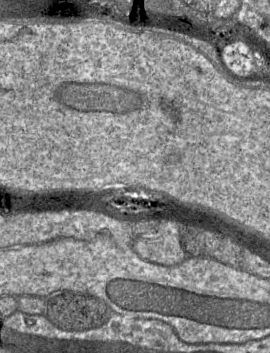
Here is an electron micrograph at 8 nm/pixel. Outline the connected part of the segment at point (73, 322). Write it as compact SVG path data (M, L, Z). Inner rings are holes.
M59 290L53 292L47 297L41 297L45 299L46 309L44 316L50 320L55 326L62 330L68 331L83 331L103 325L114 312L112 308L101 298L91 295L84 295L78 292L72 292L69 290Z

